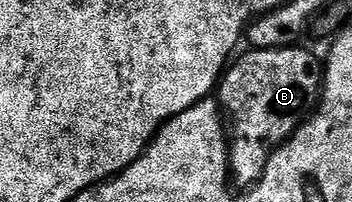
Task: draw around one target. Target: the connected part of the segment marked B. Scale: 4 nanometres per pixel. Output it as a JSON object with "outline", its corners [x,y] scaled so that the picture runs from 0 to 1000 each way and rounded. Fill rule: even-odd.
{"outline":[[[832,223],[827,233],[804,233],[801,243],[756,243],[753,252],[705,243],[696,248],[696,257],[696,272],[688,277],[682,297],[673,287],[668,307],[639,347],[619,416],[619,490],[631,515],[634,545],[642,554],[645,584],[653,594],[648,822],[656,861],[665,871],[668,901],[673,886],[676,901],[693,906],[690,916],[724,916],[736,906],[739,881],[750,871],[750,842],[767,797],[773,752],[781,748],[784,733],[801,723],[801,713],[807,713],[807,703],[815,698],[832,658],[838,658],[841,634],[852,624],[861,594],[875,584],[881,554],[901,525],[903,495],[915,465],[915,312],[912,297],[898,297],[895,282],[886,277],[869,238],[864,238],[864,223]]]}

